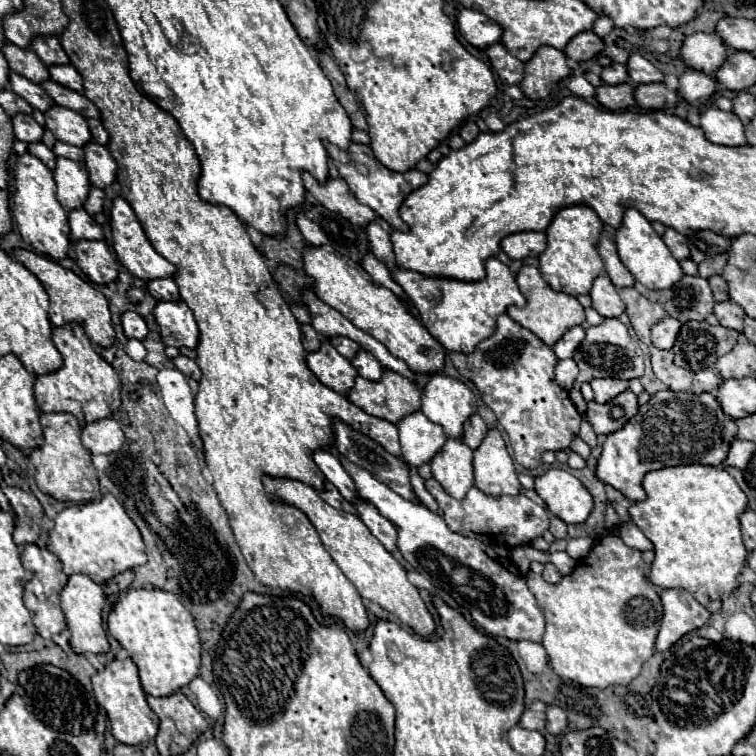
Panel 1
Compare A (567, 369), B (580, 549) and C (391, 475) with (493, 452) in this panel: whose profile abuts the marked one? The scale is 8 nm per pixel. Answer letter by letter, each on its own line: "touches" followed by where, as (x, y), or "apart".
A: apart
B: apart
C: apart

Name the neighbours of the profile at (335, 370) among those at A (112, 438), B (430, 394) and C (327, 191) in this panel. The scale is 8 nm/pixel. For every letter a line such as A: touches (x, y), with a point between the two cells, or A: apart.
A: apart
B: apart
C: apart

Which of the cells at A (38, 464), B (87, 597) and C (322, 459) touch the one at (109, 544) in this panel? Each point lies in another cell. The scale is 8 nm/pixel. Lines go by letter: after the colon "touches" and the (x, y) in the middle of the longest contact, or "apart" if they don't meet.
A: touches (86, 501)
B: touches (87, 575)
C: apart

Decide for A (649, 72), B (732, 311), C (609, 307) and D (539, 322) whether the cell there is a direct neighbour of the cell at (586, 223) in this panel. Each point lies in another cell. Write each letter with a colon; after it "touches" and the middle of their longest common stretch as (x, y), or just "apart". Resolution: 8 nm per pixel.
A: apart
B: apart
C: touches (593, 282)
D: touches (552, 287)

